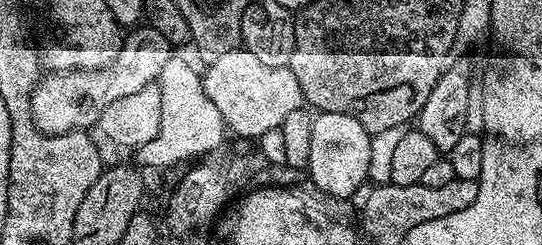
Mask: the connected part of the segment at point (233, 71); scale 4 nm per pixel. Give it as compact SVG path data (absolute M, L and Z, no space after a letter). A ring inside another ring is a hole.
M237 48L217 54L211 59L208 71L203 71L206 94L222 114L227 129L240 140L258 140L262 132L278 130L290 112L305 105L302 88L287 66L267 66L254 52Z

